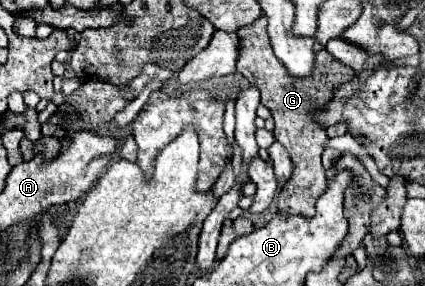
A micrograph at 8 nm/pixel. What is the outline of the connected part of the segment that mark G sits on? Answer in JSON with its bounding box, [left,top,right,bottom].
[238,19,354,219]

